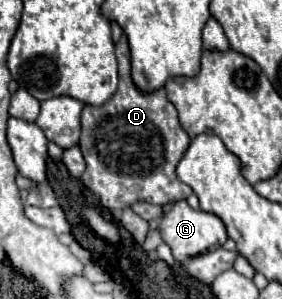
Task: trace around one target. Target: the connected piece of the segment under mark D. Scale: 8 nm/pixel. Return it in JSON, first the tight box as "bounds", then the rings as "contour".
{"bounds":[81,35,193,211],"contour":[[[123,35],[115,45],[119,63],[119,87],[117,93],[101,107],[83,107],[81,113],[81,151],[87,161],[87,169],[81,177],[85,187],[99,197],[105,209],[121,211],[137,201],[153,205],[167,205],[187,199],[193,191],[181,183],[175,175],[175,167],[189,147],[189,135],[181,129],[177,109],[167,99],[165,89],[155,93],[141,93],[131,81],[129,45]]]}

